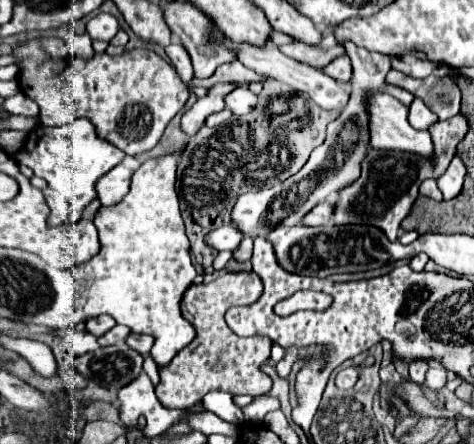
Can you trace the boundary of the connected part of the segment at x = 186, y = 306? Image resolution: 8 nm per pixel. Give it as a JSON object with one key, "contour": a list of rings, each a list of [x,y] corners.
{"contour":[[[225,273],[223,277],[211,281],[211,283],[201,283],[201,285],[191,285],[181,301],[181,313],[183,317],[195,327],[195,339],[181,349],[169,365],[159,367],[159,385],[155,387],[157,399],[163,401],[165,407],[171,409],[185,409],[191,405],[191,399],[197,401],[209,391],[227,391],[234,395],[258,396],[269,393],[271,389],[271,379],[259,367],[270,358],[271,345],[273,341],[267,337],[237,337],[225,323],[225,311],[233,305],[251,305],[262,294],[263,283],[255,273]]]}

